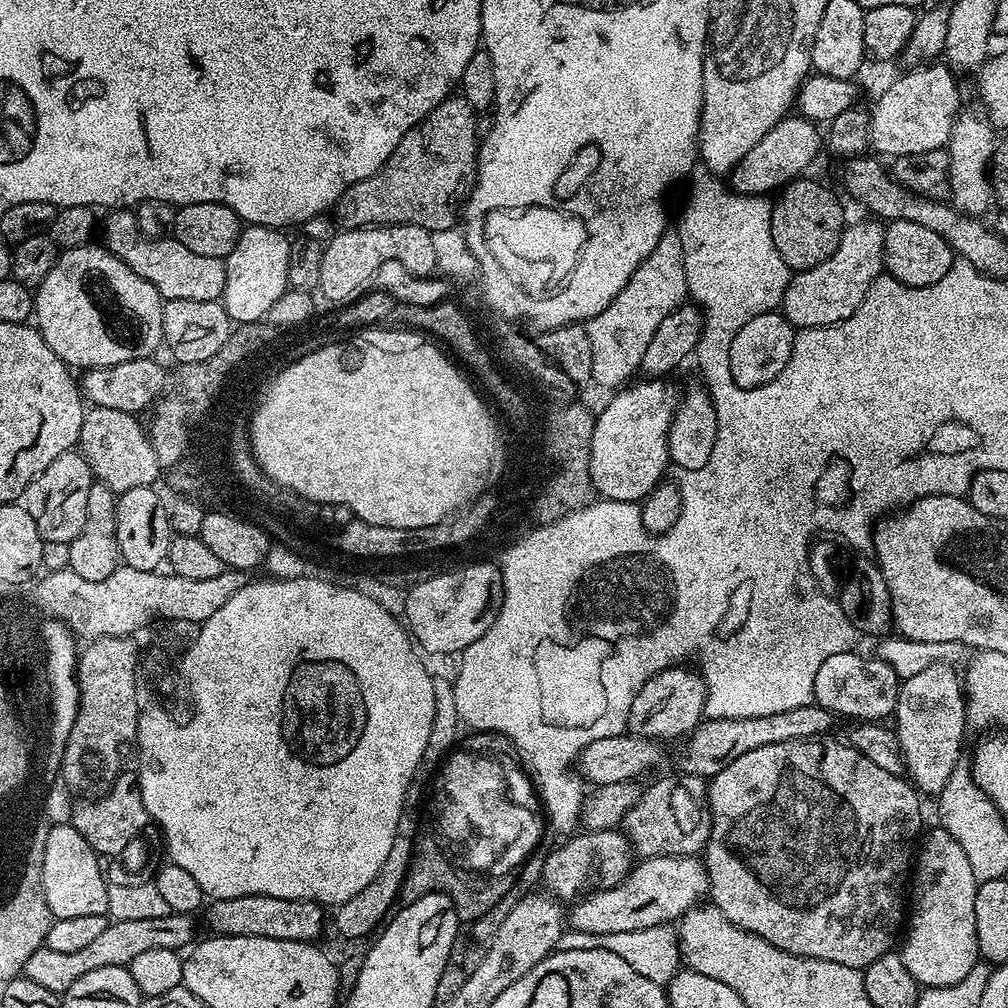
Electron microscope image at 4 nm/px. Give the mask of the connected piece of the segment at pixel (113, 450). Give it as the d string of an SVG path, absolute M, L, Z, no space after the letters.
M94 412L88 417L88 423L82 422L80 431L80 444L82 455L92 467L92 475L99 483L110 486L110 490L117 494L135 488L150 488L162 476L162 469L155 454L154 446L147 440L147 434L140 428L139 423L133 423L128 415L122 416L119 412Z

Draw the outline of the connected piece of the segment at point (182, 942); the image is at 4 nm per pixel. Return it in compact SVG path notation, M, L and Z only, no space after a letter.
M172 912L166 918L142 918L131 922L112 920L96 941L89 942L75 954L58 954L58 950L50 950L47 946L40 948L30 962L26 962L23 975L30 982L38 982L38 986L46 986L46 990L62 994L71 984L78 982L82 974L90 974L90 970L102 970L102 966L130 966L134 958L146 950L187 949L197 939L196 924L192 920L195 919L187 912Z

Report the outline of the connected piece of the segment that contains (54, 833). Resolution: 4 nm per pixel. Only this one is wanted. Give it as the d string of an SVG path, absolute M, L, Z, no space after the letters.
M56 822L51 825L44 847L40 885L46 906L55 919L83 918L86 914L103 916L107 913L109 881L104 880L100 863L101 857L71 822Z

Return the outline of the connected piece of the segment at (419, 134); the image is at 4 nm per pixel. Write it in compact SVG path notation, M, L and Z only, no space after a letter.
M449 95L405 134L377 172L354 182L341 194L334 205L335 219L345 229L413 224L433 234L447 233L458 220L452 199L478 160L476 116L477 109L470 107L463 95Z

